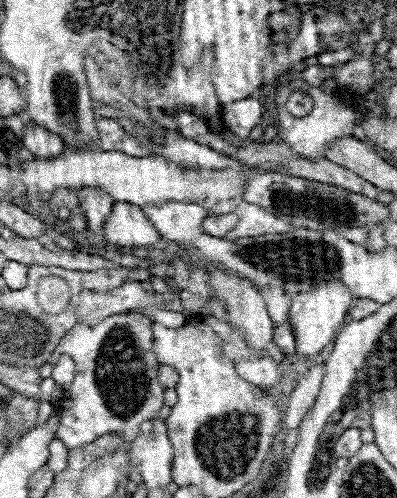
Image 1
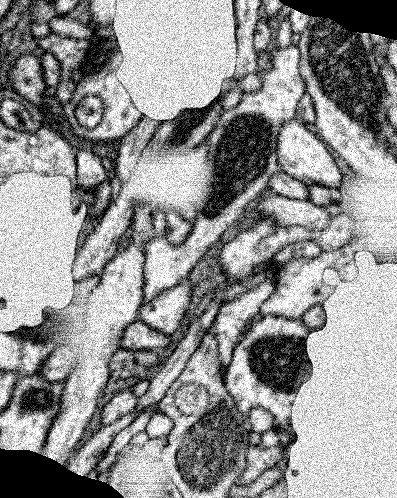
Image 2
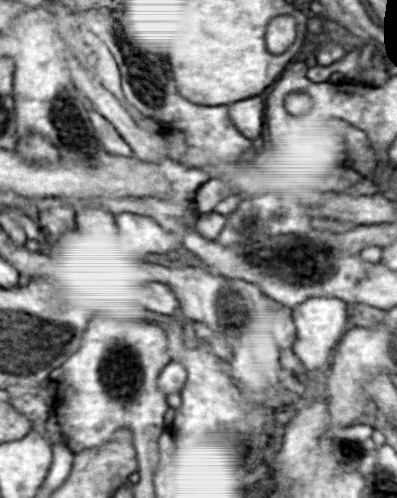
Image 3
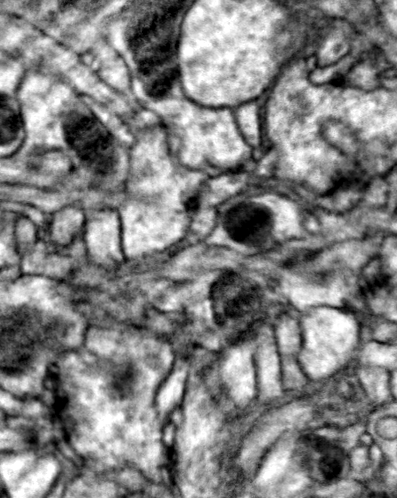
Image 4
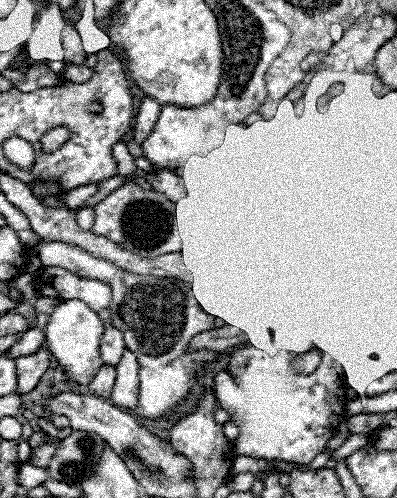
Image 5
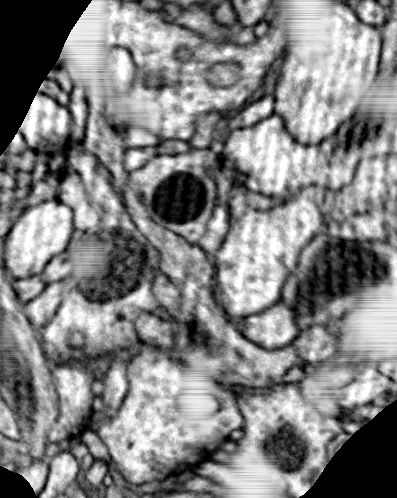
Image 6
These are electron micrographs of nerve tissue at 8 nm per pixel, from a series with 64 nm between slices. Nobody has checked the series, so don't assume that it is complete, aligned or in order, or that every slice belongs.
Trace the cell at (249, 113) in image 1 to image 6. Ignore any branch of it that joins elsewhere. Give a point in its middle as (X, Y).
(252, 115)

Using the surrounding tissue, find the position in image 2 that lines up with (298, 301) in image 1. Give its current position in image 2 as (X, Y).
(284, 166)

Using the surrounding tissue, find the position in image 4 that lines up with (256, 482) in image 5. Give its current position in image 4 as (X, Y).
(148, 492)

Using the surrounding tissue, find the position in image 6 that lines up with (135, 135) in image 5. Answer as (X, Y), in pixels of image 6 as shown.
(235, 119)

